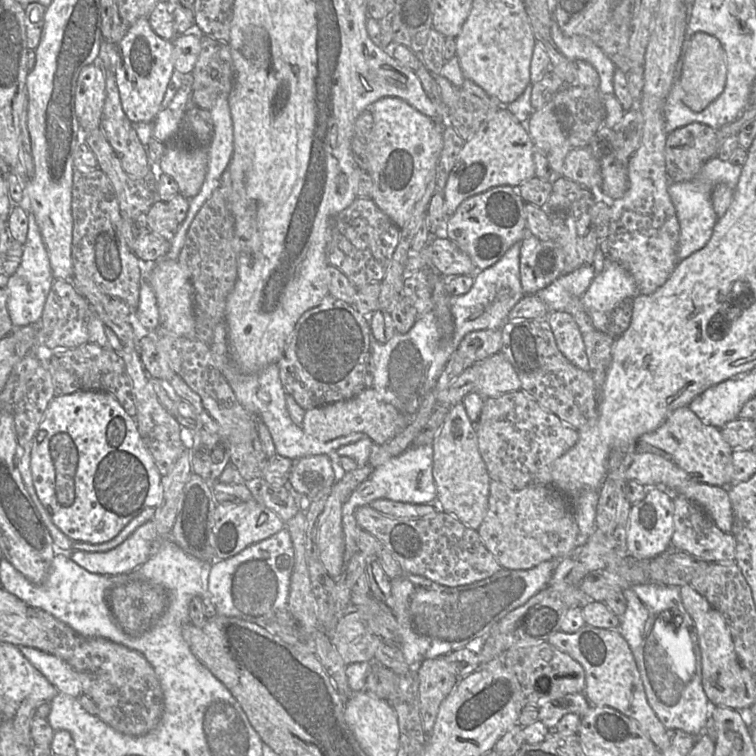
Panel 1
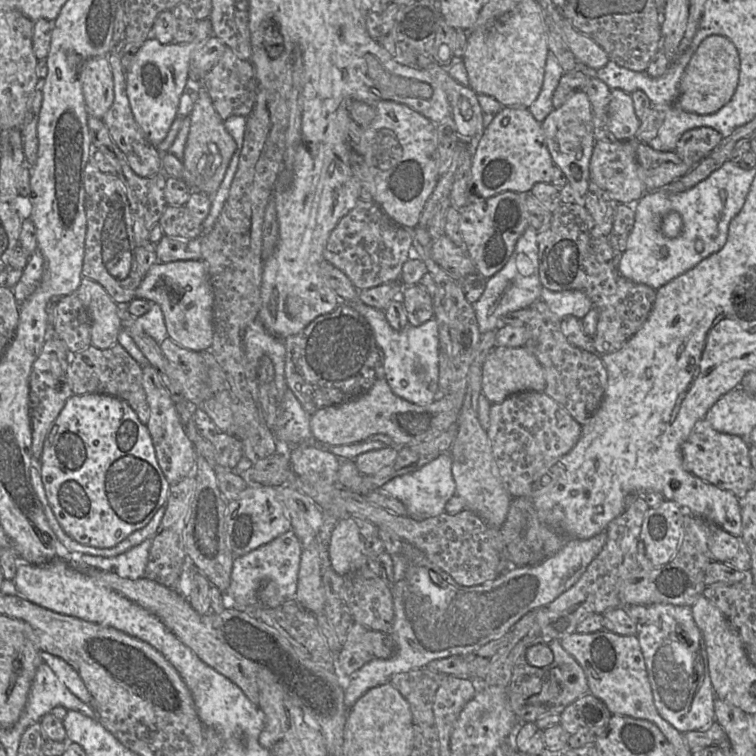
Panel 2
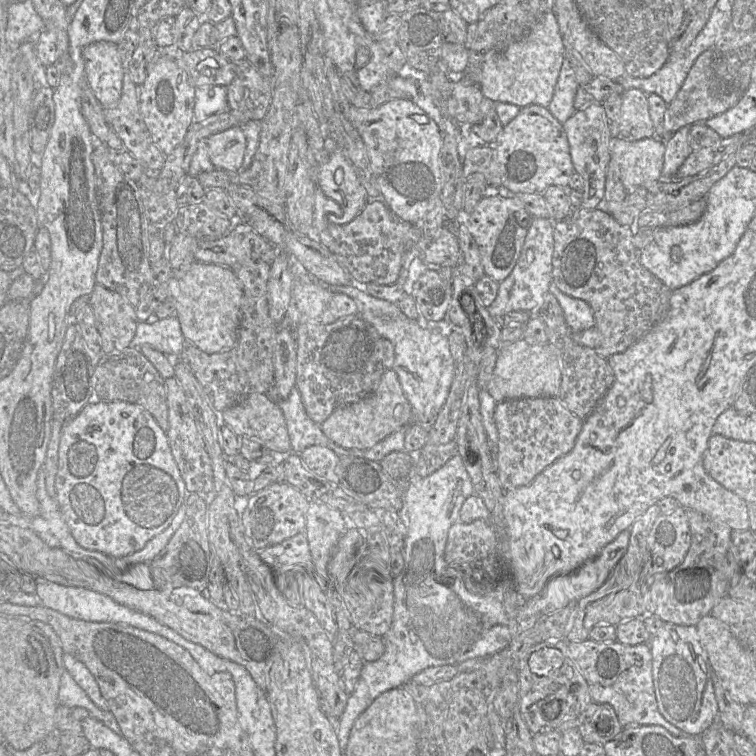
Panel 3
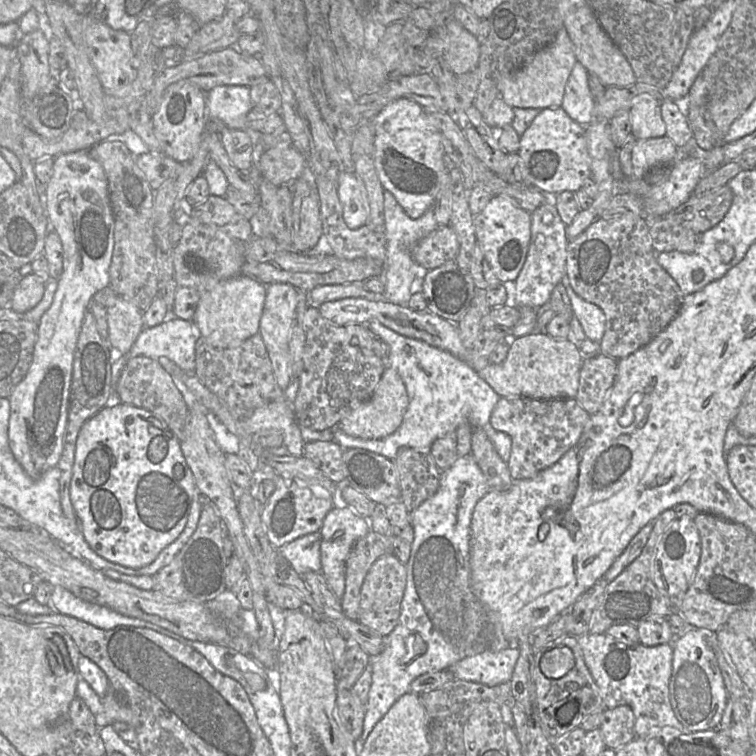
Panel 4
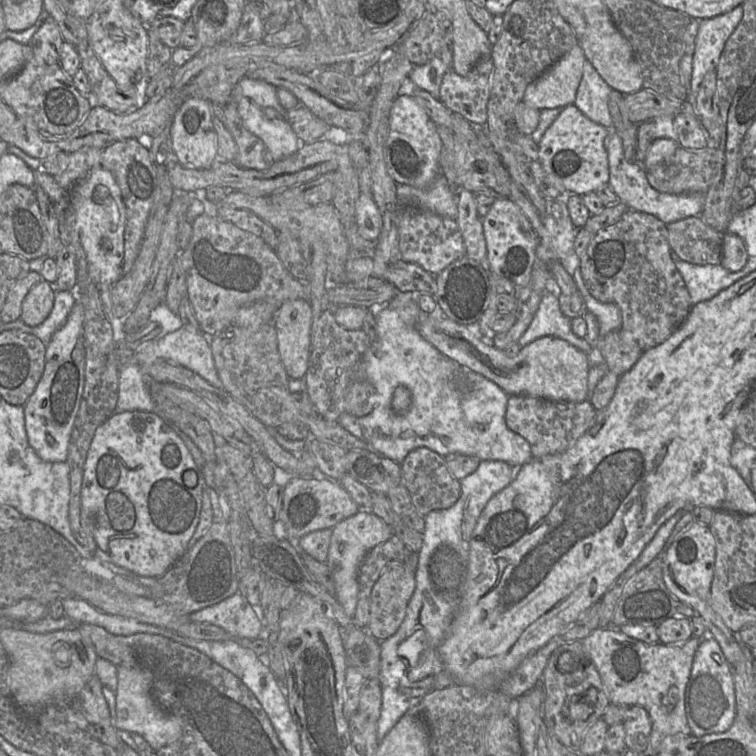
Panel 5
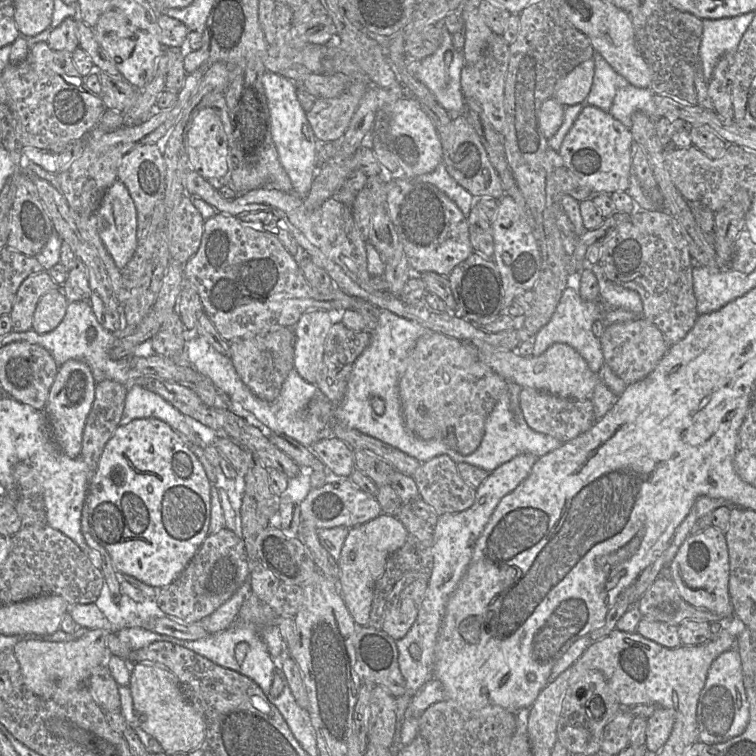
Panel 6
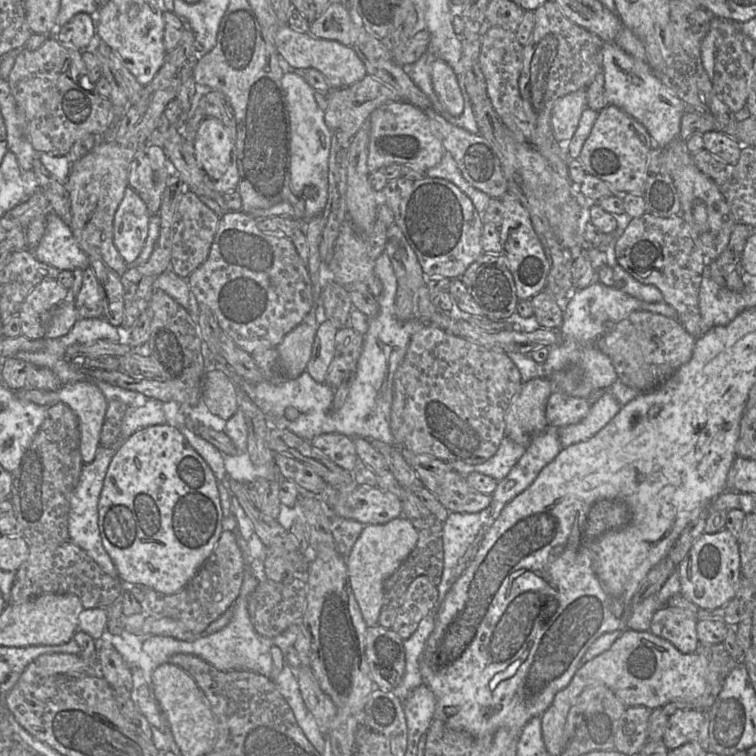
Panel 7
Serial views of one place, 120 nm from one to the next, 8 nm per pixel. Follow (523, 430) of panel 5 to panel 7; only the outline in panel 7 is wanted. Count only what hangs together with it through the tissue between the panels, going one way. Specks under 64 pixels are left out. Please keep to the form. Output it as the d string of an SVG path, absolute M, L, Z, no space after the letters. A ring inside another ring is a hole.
M553 391L546 405L548 426L562 428L580 422L589 412L591 402L586 398Z

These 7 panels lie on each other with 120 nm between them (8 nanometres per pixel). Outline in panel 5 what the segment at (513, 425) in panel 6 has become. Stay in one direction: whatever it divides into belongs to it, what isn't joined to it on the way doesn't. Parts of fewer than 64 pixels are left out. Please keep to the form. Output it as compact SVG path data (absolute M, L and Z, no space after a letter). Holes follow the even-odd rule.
M468 371L472 375L472 396L475 409L467 409L465 414L465 428L453 429L446 438L451 447L462 455L476 457L478 460L499 460L518 468L531 460L532 453L528 441L519 434L511 431L505 422L505 413L509 395L494 382L484 376Z

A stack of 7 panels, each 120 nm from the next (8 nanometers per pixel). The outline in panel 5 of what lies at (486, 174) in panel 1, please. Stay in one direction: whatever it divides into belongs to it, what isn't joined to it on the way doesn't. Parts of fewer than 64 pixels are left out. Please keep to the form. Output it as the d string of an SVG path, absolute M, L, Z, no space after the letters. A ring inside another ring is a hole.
M575 105L563 107L546 129L538 145L538 162L543 171L558 180L570 194L583 196L609 185L609 162L605 138L609 129L590 120Z

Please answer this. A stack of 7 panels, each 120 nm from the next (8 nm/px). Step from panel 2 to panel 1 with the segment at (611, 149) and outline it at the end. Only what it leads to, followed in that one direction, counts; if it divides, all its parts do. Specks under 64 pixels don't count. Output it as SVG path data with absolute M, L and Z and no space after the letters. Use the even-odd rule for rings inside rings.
M587 147L572 149L568 153L560 175L590 189L596 202L603 201L609 207L612 206L614 199L602 190L600 163Z

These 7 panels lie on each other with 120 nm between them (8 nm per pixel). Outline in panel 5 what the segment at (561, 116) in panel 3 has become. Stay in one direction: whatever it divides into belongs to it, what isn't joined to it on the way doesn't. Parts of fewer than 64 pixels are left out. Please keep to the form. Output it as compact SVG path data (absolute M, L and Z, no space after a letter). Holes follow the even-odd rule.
M586 61L573 105L590 120L606 128L612 128L614 124L608 105L612 90L593 65Z

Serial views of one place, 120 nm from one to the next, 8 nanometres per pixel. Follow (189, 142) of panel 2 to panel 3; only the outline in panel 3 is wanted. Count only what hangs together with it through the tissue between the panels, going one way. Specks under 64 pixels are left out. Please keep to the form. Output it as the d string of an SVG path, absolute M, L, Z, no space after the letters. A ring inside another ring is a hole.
M234 126L213 134L204 141L204 144L215 169L232 172L241 169L247 147L246 136L241 127Z

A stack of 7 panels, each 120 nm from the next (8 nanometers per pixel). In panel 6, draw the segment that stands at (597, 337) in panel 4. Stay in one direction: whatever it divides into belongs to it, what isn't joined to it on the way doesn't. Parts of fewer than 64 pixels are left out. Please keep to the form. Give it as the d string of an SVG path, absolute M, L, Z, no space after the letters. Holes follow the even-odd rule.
M587 262L585 269L591 269L595 274L602 301L606 302L611 308L626 309L636 314L642 314L642 300L637 292L610 281L599 263L590 264Z

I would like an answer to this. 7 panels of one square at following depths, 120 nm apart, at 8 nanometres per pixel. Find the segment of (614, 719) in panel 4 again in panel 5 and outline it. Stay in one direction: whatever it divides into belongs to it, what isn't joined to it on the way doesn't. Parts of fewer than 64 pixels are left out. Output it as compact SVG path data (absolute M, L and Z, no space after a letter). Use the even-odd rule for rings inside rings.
M629 706L622 725L626 733L626 748L643 755L648 754L652 722L645 708Z

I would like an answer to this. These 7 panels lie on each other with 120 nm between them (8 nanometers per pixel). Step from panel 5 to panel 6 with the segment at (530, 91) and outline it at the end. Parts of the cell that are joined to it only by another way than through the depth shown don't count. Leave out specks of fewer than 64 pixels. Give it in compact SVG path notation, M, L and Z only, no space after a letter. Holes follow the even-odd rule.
M593 59L582 62L556 83L552 98L563 106L584 103L592 87L594 71Z

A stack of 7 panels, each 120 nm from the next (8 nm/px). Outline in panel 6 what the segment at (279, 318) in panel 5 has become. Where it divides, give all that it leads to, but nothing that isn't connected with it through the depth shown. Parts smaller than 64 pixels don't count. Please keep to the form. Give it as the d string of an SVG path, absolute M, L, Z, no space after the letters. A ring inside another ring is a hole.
M311 310L292 327L295 335L294 369L309 383L315 384L317 380L325 340L332 324L328 311Z

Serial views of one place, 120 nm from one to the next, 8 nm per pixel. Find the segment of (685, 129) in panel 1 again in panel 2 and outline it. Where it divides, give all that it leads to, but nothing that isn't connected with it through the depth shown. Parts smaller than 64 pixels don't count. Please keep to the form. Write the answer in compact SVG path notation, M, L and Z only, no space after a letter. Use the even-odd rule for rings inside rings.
M711 127L686 131L680 138L675 153L685 162L699 163L722 141L723 136Z

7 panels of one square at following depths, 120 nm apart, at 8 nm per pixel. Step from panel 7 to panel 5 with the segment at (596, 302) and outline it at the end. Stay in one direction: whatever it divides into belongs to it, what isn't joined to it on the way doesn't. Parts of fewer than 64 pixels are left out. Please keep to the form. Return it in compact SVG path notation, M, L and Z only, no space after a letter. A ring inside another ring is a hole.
M548 291L543 295L531 324L517 343L523 347L540 337L554 336L567 341L588 355L593 350L593 345L585 338L574 334L571 318L562 313L558 296L552 293Z

